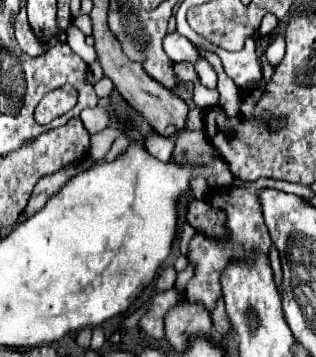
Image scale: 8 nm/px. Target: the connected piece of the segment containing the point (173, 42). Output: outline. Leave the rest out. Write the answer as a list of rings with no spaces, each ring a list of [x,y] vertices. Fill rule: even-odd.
[[[176,30],[164,38],[164,50],[172,60],[186,60],[190,64],[196,64],[200,60],[200,52],[196,50],[196,46]]]

